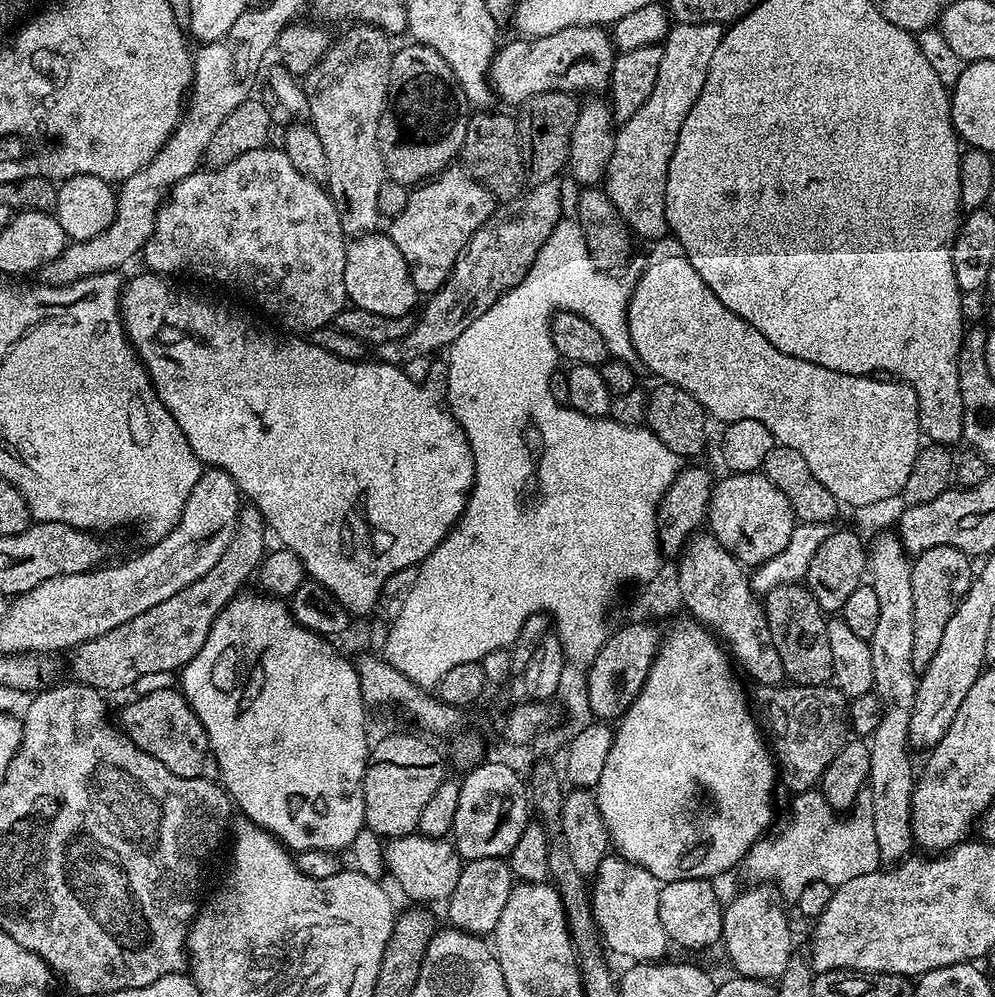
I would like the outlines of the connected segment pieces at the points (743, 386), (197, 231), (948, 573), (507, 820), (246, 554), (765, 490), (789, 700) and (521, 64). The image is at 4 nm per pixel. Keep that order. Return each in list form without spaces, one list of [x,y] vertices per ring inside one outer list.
[[[683,254],[664,256],[641,274],[628,298],[628,329],[645,369],[660,376],[656,378],[663,383],[686,390],[713,421],[721,420],[721,425],[746,418],[762,422],[777,444],[790,446],[790,450],[802,454],[814,478],[818,478],[841,505],[868,508],[903,493],[906,478],[910,478],[910,470],[922,447],[920,407],[916,392],[909,384],[875,375],[842,374],[782,354],[782,350],[766,342],[750,322],[738,318],[734,310],[726,310],[726,306],[718,302],[714,290],[702,282],[698,270],[690,266]]]
[[[265,146],[259,148],[258,150],[250,150],[250,154],[242,154],[238,158],[234,158],[234,162],[230,162],[221,168],[208,168],[207,170],[194,171],[186,178],[182,178],[182,182],[178,182],[174,187],[172,187],[170,195],[167,197],[167,199],[165,199],[164,203],[160,205],[160,209],[156,215],[156,221],[154,222],[154,230],[150,234],[150,238],[144,247],[142,253],[142,261],[144,260],[143,267],[147,269],[147,271],[155,272],[165,278],[175,277],[175,272],[189,272],[190,275],[201,276],[201,278],[204,280],[217,280],[217,282],[220,284],[229,284],[230,287],[237,288],[237,290],[240,292],[245,292],[245,294],[248,295],[249,298],[252,299],[262,311],[269,312],[269,314],[272,315],[278,323],[285,324],[285,326],[288,327],[285,329],[291,330],[296,334],[311,334],[311,332],[318,330],[319,328],[329,327],[329,325],[335,321],[336,315],[338,315],[340,311],[343,310],[343,308],[345,308],[349,303],[348,291],[346,290],[346,254],[348,253],[348,244],[346,243],[346,237],[344,235],[344,231],[342,230],[342,226],[340,225],[340,215],[336,209],[336,203],[334,203],[332,200],[327,187],[325,187],[321,181],[311,180],[311,178],[309,178],[306,174],[302,174],[298,170],[298,166],[294,166],[294,162],[290,162],[290,158],[284,152],[283,147],[272,147],[273,146]]]
[[[934,546],[919,553],[912,560],[912,585],[914,586],[914,670],[917,674],[930,666],[930,658],[938,651],[942,633],[950,614],[958,610],[962,598],[970,590],[974,564],[963,552],[950,546]]]
[[[481,762],[469,768],[459,781],[460,794],[450,839],[465,861],[506,858],[518,846],[522,830],[530,823],[530,797],[525,781],[508,764]]]
[[[255,506],[241,507],[240,517],[236,519],[236,529],[230,538],[230,546],[226,546],[226,554],[218,558],[214,570],[210,570],[210,574],[202,574],[198,582],[190,582],[190,586],[178,590],[178,594],[166,598],[166,602],[158,602],[158,606],[150,606],[146,614],[138,614],[138,618],[130,618],[130,622],[122,622],[122,626],[93,640],[87,640],[85,644],[78,645],[73,655],[76,657],[72,660],[72,672],[76,675],[73,677],[81,684],[91,684],[93,688],[111,693],[110,691],[116,692],[119,688],[131,689],[138,682],[138,678],[146,674],[179,673],[192,661],[194,654],[198,654],[202,646],[206,646],[210,626],[214,626],[218,614],[222,614],[222,610],[235,596],[245,591],[244,583],[251,576],[253,579],[257,575],[259,566],[266,555],[264,532],[266,533],[266,521],[259,509]]]
[[[734,472],[725,477],[715,481],[708,503],[706,524],[712,527],[711,535],[745,566],[765,564],[774,554],[782,554],[798,523],[786,494],[760,472]]]
[[[789,683],[773,687],[769,692],[772,693],[768,696],[766,732],[772,739],[770,747],[782,773],[782,784],[792,794],[815,789],[834,754],[838,754],[840,747],[849,739],[849,697],[831,683],[818,686]]]
[[[566,26],[566,30],[558,30],[558,34],[516,39],[520,40],[501,43],[492,60],[492,90],[506,103],[519,106],[543,92],[600,94],[607,89],[618,52],[611,35],[603,27]]]

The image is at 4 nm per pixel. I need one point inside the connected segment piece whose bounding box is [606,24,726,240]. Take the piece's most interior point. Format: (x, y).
(636, 180)

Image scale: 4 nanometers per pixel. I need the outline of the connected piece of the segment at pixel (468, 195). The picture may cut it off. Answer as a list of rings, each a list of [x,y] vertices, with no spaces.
[[[449,166],[431,180],[413,187],[404,209],[392,220],[390,235],[394,246],[402,250],[410,278],[417,293],[431,294],[450,278],[458,258],[470,238],[498,207],[496,197],[479,184],[463,167]]]

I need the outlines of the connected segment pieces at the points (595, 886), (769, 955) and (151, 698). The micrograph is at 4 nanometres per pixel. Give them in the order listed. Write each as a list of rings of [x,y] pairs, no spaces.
[[[619,854],[605,856],[591,881],[590,893],[593,916],[609,953],[617,952],[618,955],[625,956],[628,962],[660,962],[665,959],[664,951],[670,948],[670,941],[666,930],[662,930],[662,918],[658,918],[660,885],[661,881],[656,880],[650,870],[625,860]]]
[[[748,886],[732,901],[723,905],[724,935],[722,945],[732,959],[735,971],[742,976],[755,980],[775,981],[794,959],[792,952],[792,928],[788,925],[788,916],[784,913],[782,897],[772,886]]]
[[[175,687],[154,690],[145,696],[137,695],[120,712],[119,727],[128,739],[141,750],[158,758],[166,770],[191,780],[207,780],[217,775],[216,755],[212,753],[210,738],[183,691]]]

